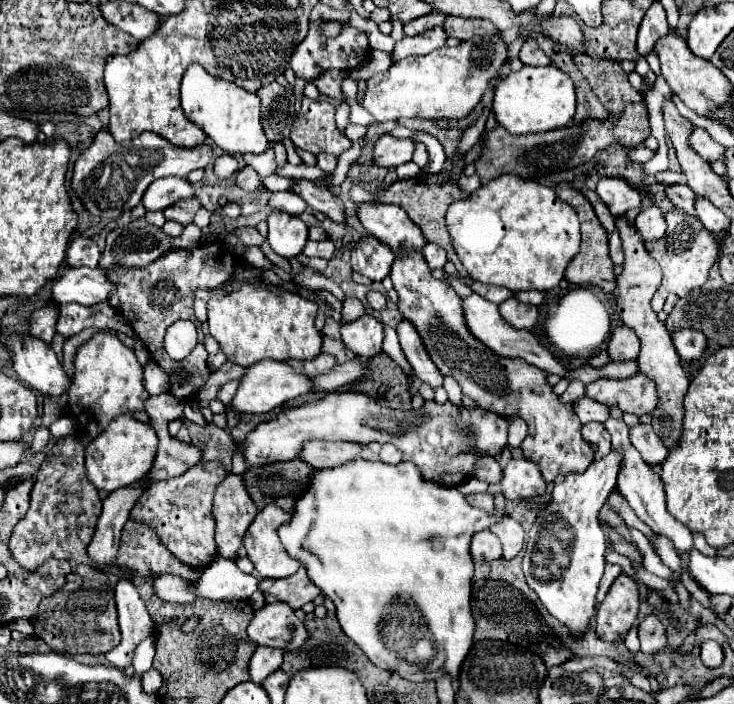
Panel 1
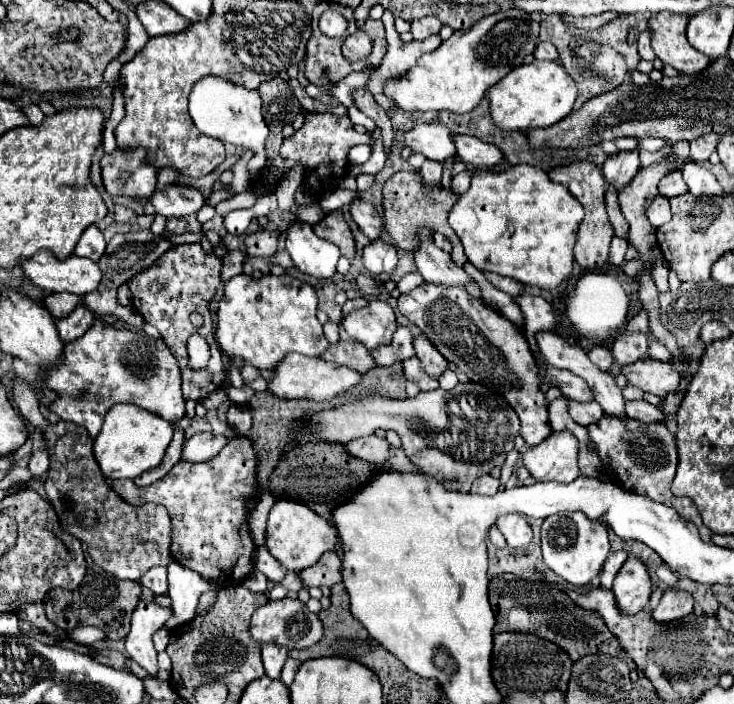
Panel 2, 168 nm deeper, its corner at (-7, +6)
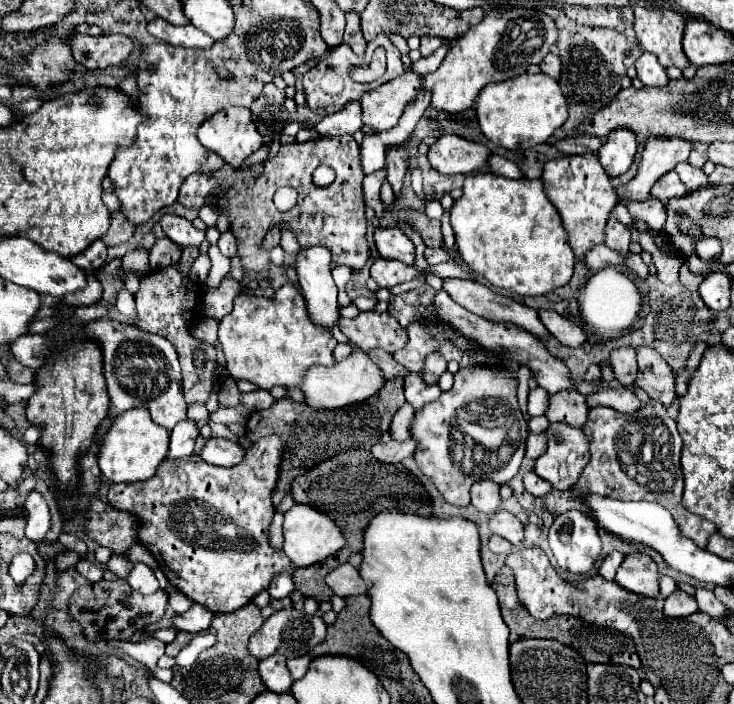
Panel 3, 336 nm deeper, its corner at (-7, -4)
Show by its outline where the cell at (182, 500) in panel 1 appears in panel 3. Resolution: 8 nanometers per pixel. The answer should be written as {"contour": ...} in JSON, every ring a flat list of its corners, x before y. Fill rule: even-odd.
{"contour":[[269,435,253,443,247,449,243,463,235,467,211,465,199,455,189,455,187,459,163,459,159,471,143,483,113,483,109,487,107,499,111,507,131,513,139,519,139,541,153,553,173,587,211,613,231,613,251,603,257,593,265,591,275,575,289,573,289,577,293,577,297,569,283,549,269,545,269,527,275,515,271,493,279,479,281,461,281,437],[241,529,247,533,247,543,241,543]]}

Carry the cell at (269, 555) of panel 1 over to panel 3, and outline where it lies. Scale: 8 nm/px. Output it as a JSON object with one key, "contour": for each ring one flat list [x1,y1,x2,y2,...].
{"contour":[[297,503,293,509,289,509,285,513,283,537,285,537,283,549,297,567,309,567,313,563,319,563,319,561,331,557,333,553,337,553,345,545,341,527,329,515,317,511,309,505,303,505,303,503]]}

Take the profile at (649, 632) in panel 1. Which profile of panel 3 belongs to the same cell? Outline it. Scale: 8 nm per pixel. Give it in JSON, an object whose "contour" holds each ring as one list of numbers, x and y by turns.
{"contour":[[675,589,667,599,665,599,665,607,663,607,665,615,669,617,685,617,697,611,697,601,695,597,691,597,689,593]]}

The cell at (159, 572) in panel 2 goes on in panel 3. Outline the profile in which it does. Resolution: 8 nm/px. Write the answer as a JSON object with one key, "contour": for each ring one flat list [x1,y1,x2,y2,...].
{"contour":[[137,563,131,573,127,575,127,583,135,589,135,591,141,591,143,595,151,595,153,591,159,589,159,583,151,571,151,567,143,565,143,563]]}

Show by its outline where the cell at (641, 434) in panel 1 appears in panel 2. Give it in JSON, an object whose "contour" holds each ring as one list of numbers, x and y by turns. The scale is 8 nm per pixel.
{"contour":[[627,401,627,415,639,423,665,423,667,417,659,407,647,401]]}

